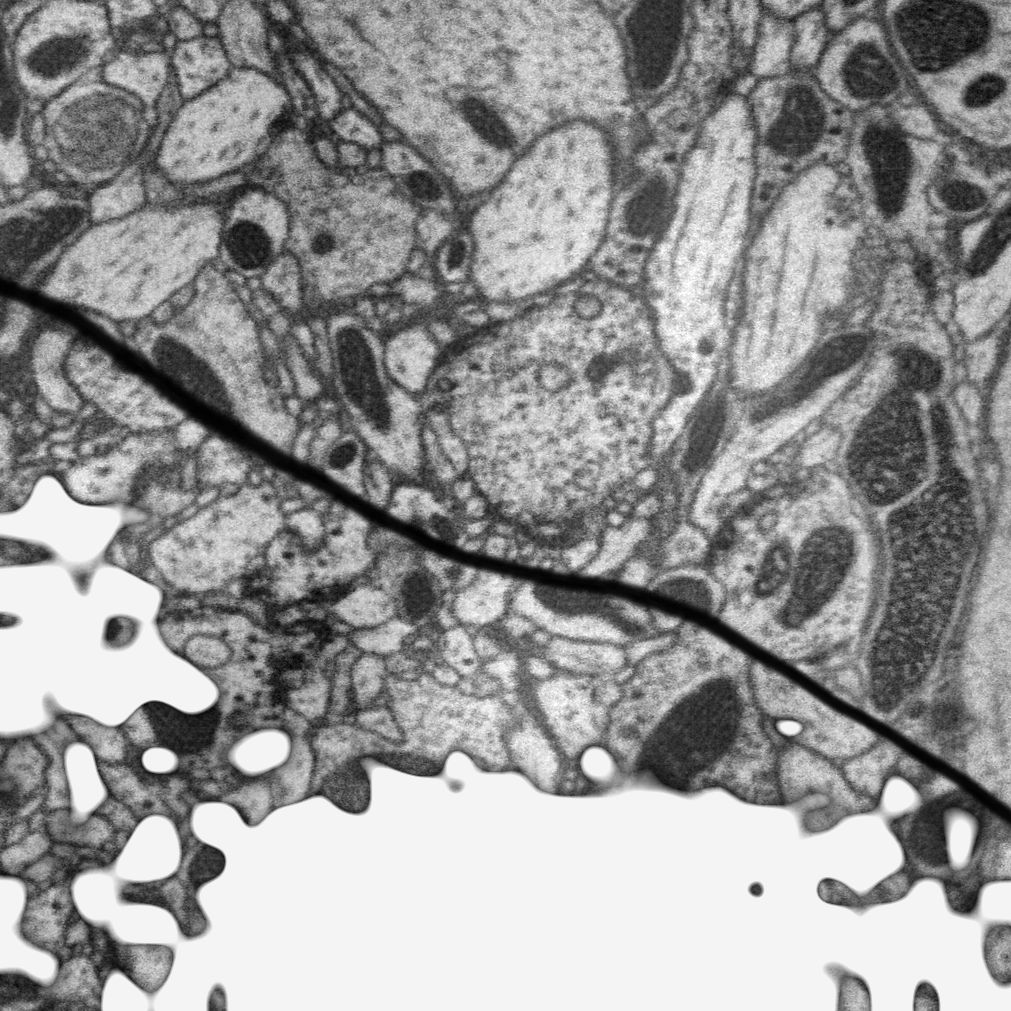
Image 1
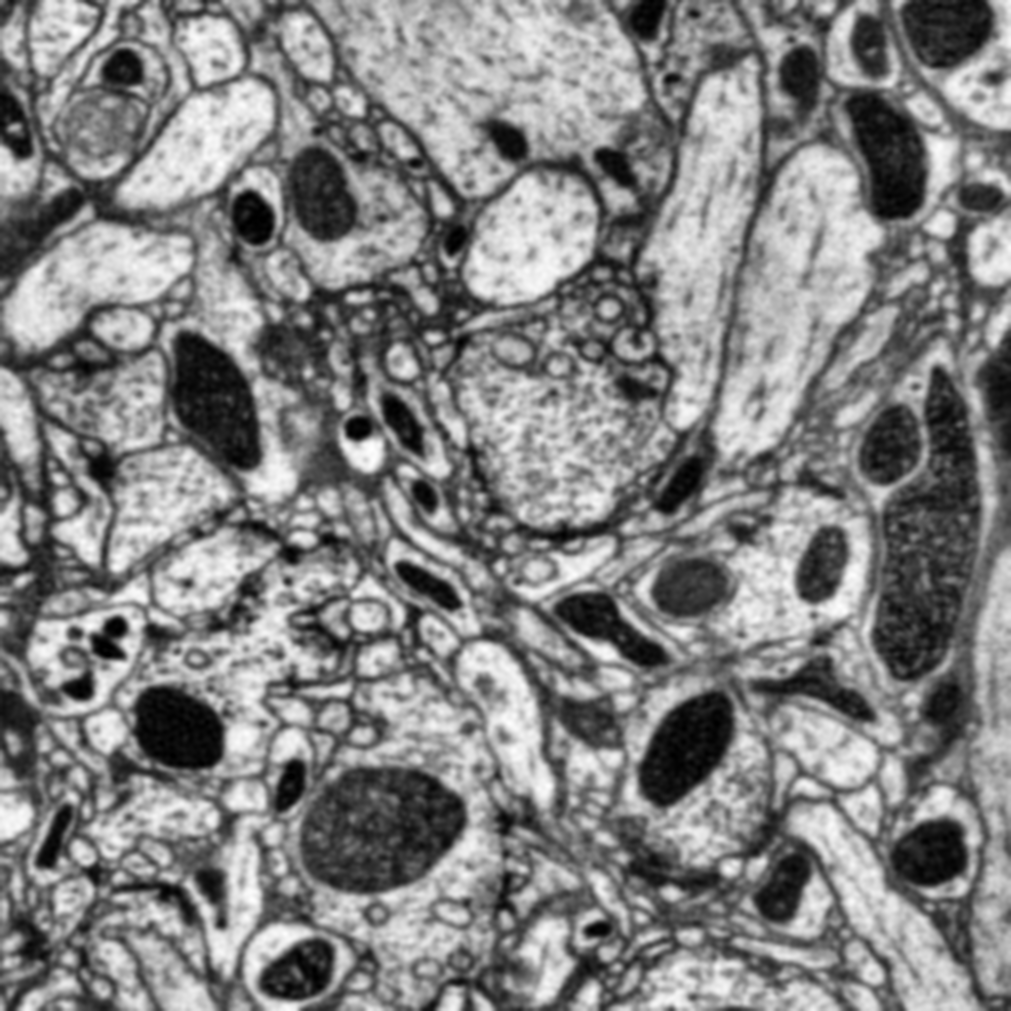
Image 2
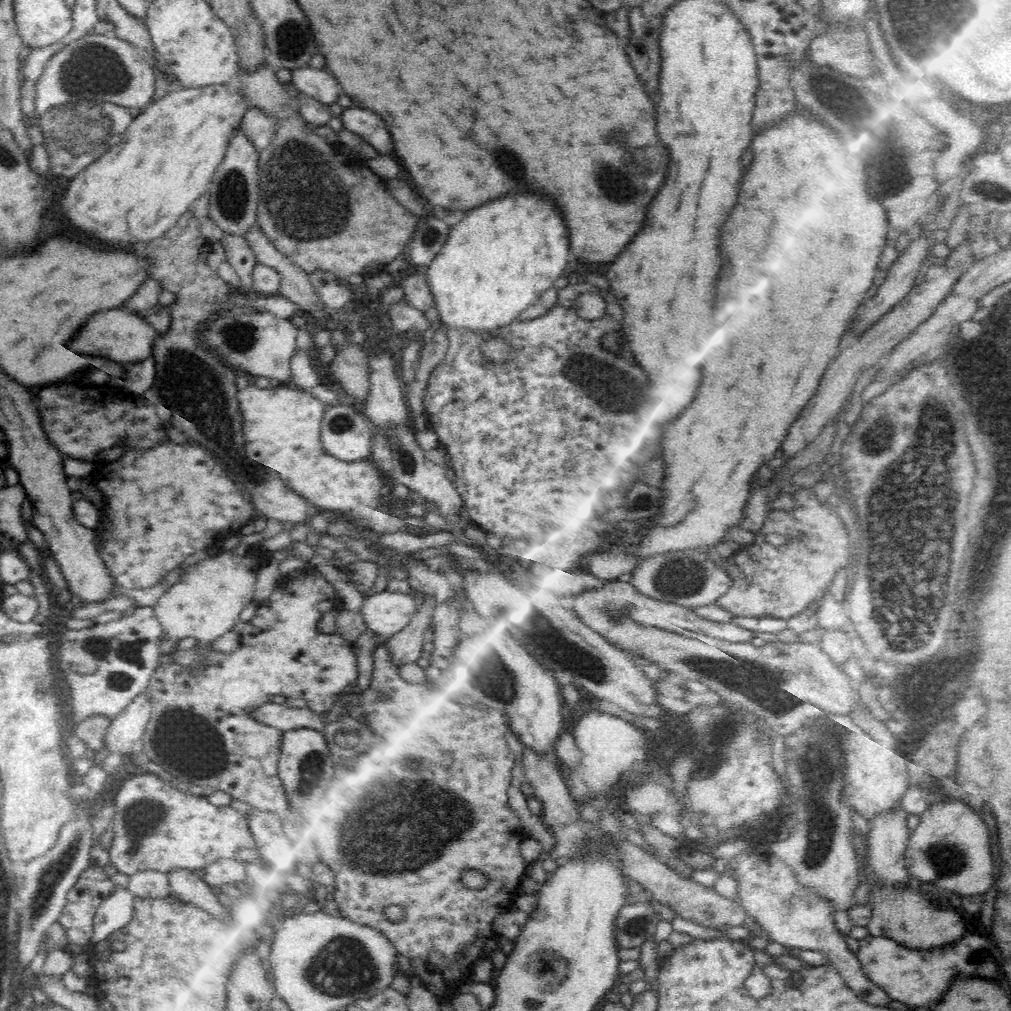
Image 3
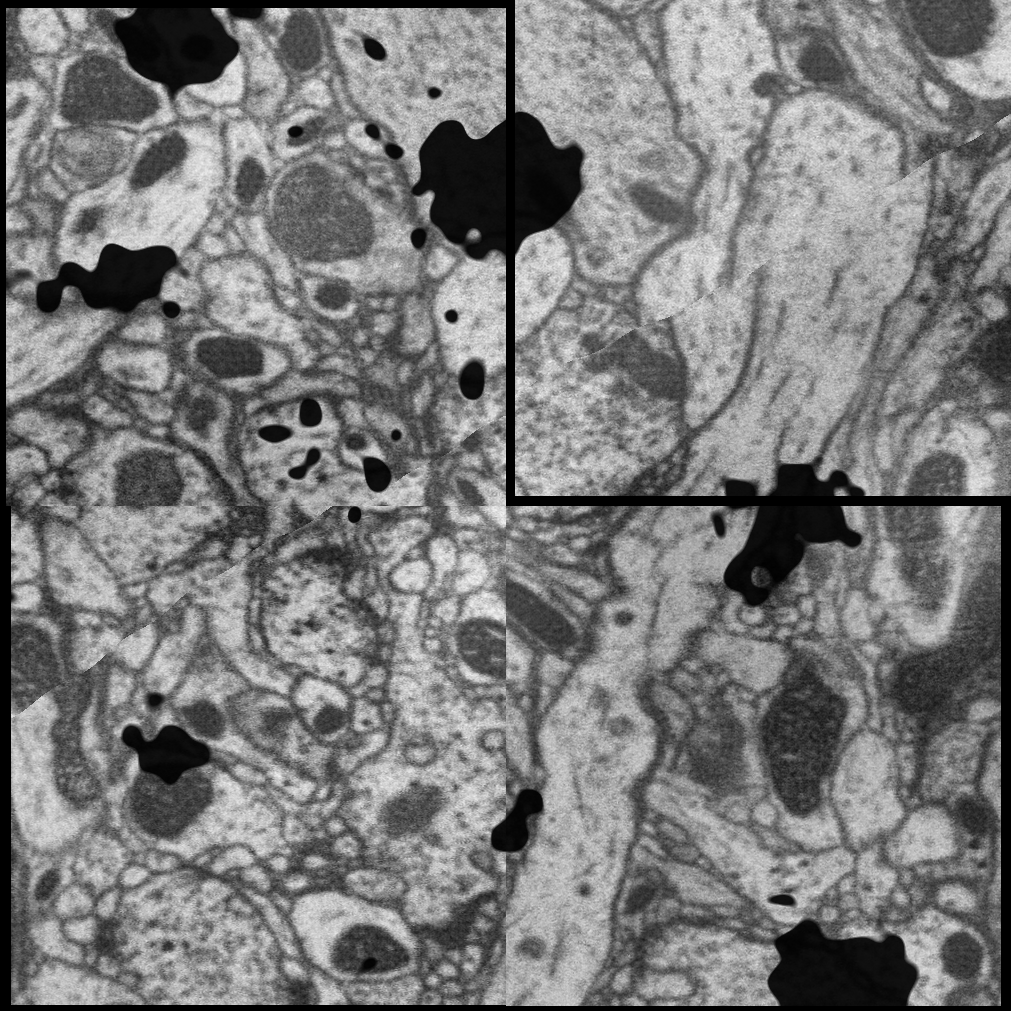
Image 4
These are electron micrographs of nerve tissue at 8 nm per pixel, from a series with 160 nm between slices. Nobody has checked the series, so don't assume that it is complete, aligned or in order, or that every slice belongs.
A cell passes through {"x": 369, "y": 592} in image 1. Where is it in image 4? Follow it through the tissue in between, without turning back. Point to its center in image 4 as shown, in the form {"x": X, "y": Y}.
{"x": 413, "y": 576}

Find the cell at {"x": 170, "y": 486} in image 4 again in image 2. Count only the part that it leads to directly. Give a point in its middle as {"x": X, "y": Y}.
{"x": 158, "y": 493}

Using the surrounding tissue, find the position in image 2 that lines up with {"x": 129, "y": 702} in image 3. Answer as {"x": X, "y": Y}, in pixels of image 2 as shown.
{"x": 118, "y": 690}

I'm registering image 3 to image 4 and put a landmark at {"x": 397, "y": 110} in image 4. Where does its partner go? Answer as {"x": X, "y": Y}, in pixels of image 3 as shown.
{"x": 386, "y": 92}

